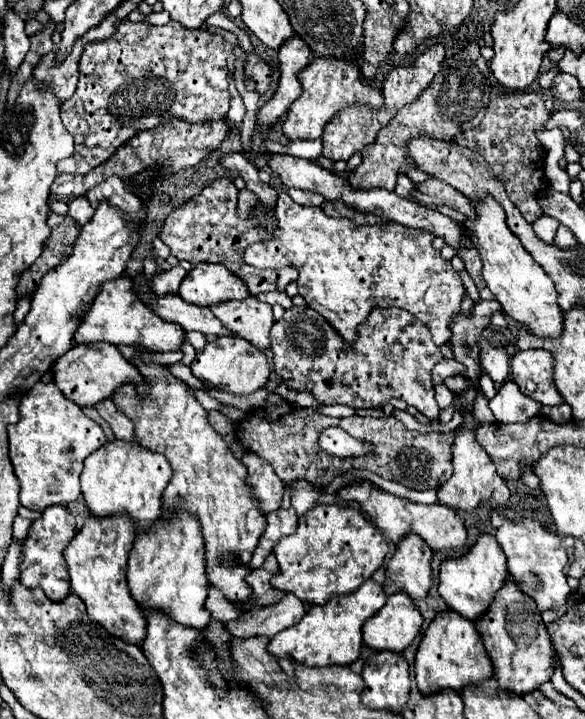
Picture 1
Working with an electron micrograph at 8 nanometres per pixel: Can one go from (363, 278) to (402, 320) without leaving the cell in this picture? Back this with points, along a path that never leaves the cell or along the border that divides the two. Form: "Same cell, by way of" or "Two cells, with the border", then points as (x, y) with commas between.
Two cells, with the border (366, 322), (374, 307), (388, 308), (396, 306), (416, 316), (416, 319), (423, 322), (429, 329)

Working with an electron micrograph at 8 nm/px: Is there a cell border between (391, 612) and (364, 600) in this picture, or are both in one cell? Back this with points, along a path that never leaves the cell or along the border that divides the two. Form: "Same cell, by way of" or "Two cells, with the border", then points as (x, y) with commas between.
Two cells, with the border (364, 647), (362, 637), (363, 624), (373, 614), (376, 614), (383, 608), (388, 597)

